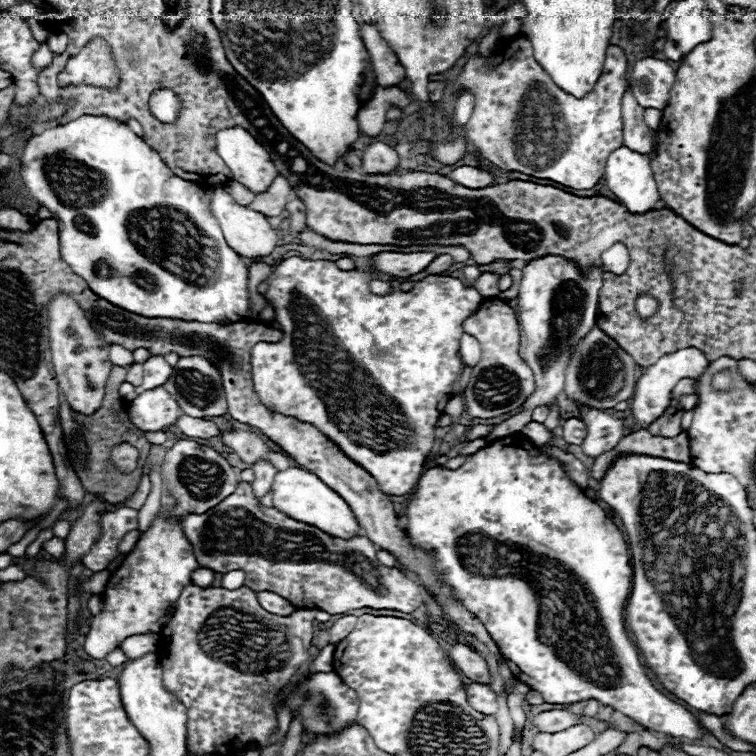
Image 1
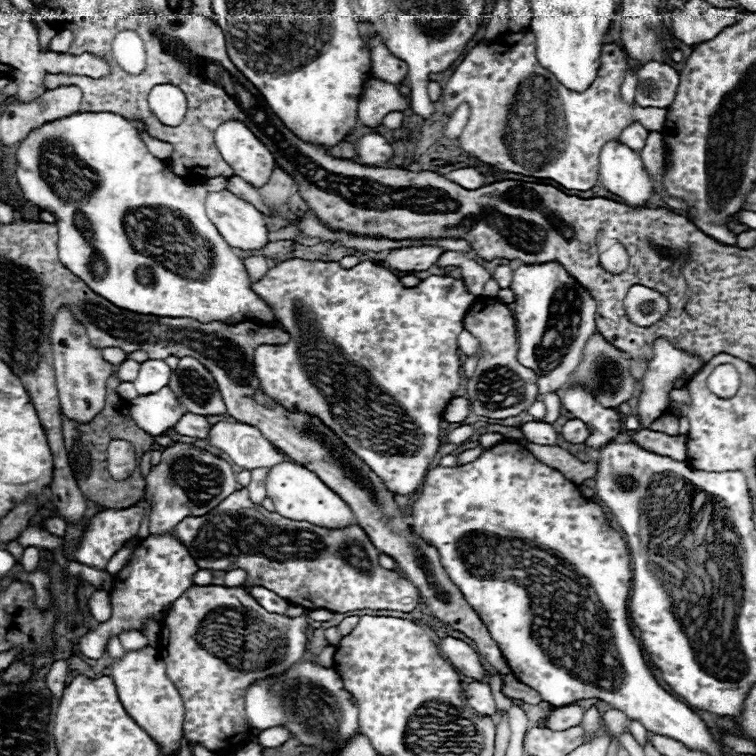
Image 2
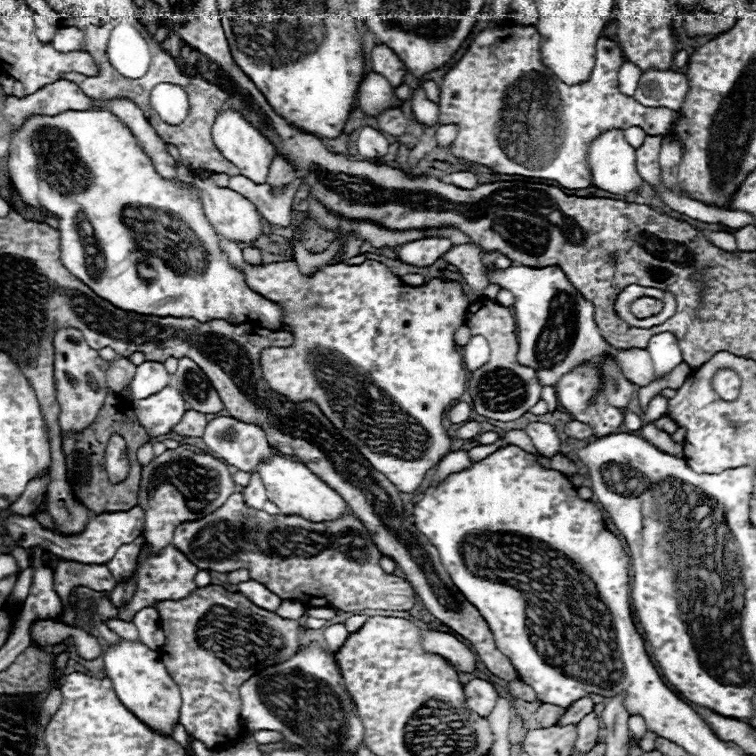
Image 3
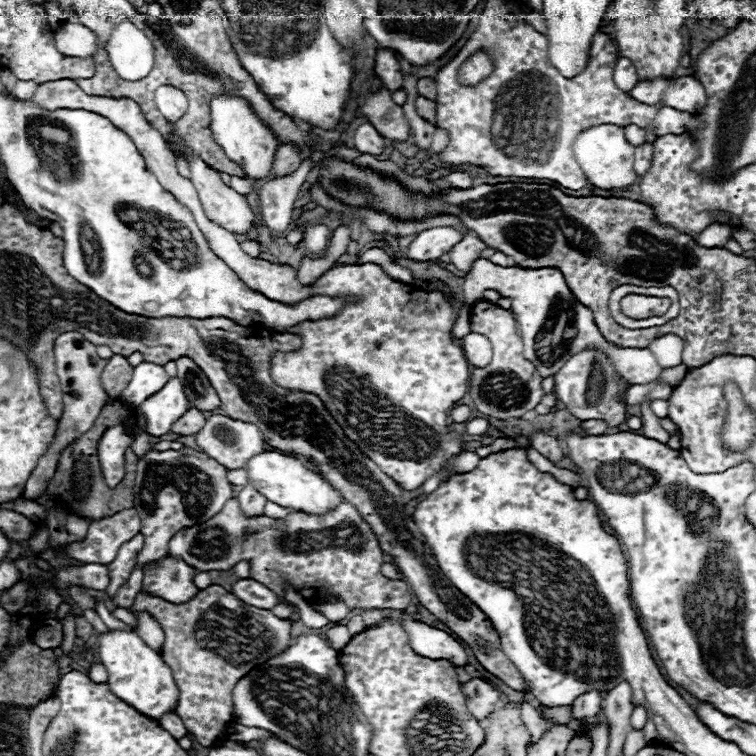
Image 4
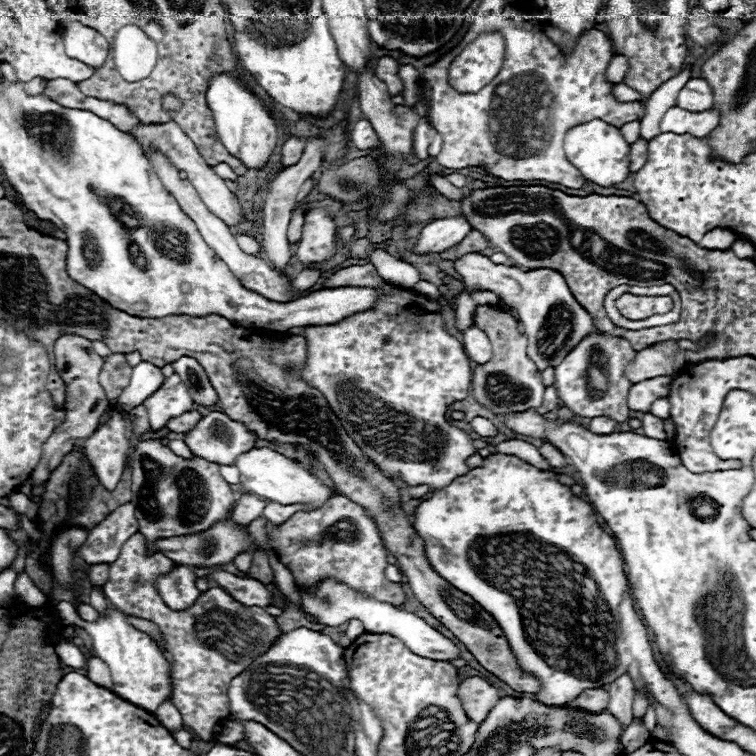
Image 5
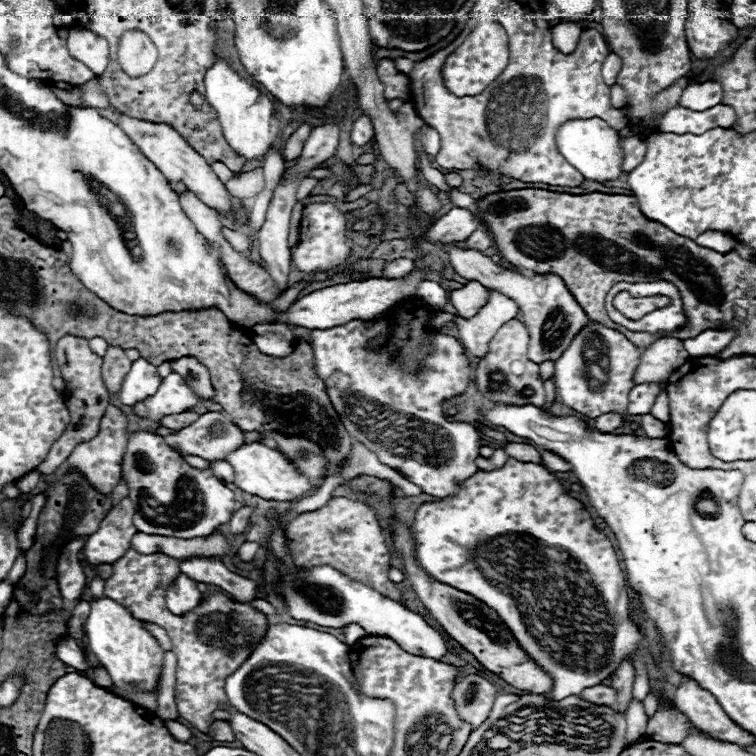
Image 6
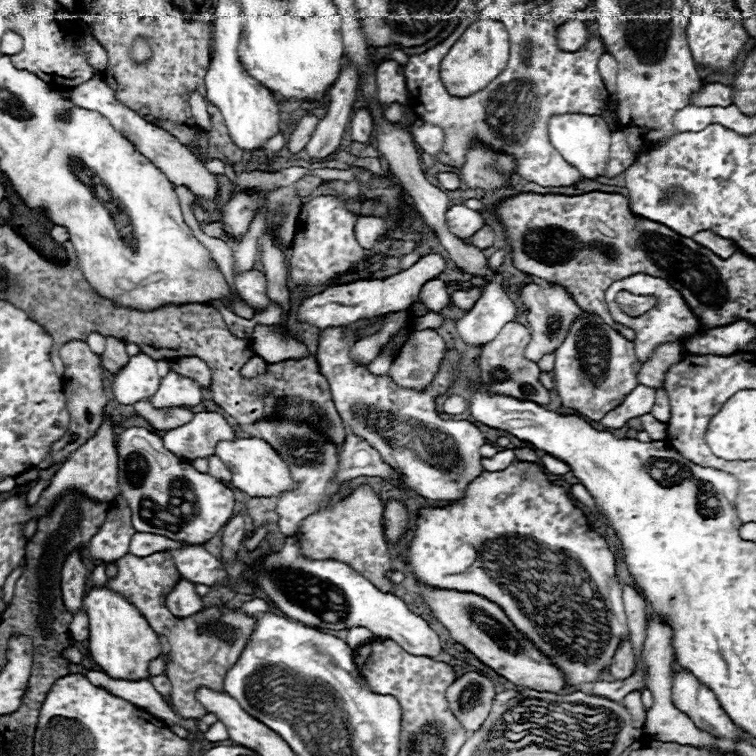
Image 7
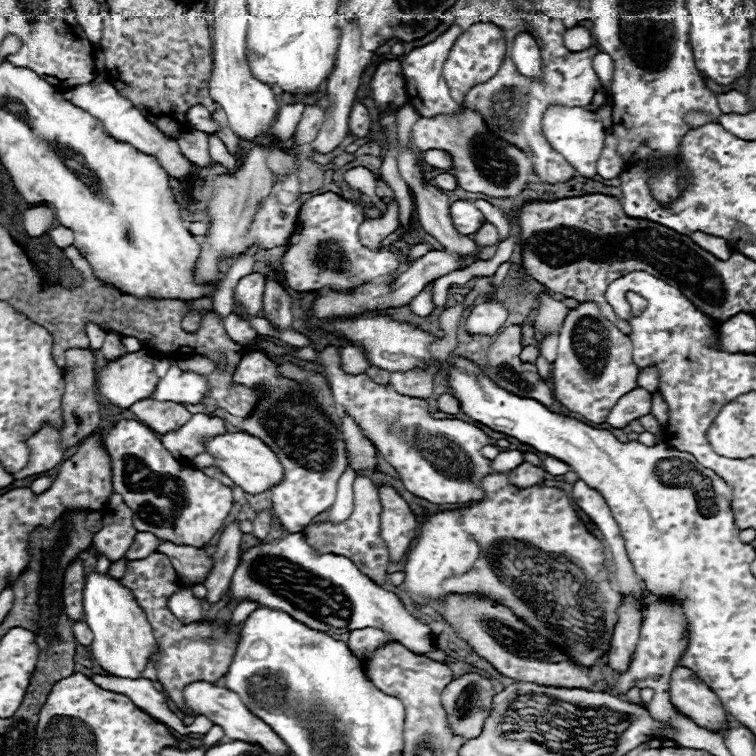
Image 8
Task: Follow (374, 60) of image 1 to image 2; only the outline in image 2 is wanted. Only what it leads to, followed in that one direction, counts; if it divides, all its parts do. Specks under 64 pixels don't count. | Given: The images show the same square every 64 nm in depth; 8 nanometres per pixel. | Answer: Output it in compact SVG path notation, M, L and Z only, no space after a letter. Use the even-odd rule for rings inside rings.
M372 36L370 40L370 58L372 58L372 74L388 84L402 84L406 80L406 62L396 58L382 42L382 38Z

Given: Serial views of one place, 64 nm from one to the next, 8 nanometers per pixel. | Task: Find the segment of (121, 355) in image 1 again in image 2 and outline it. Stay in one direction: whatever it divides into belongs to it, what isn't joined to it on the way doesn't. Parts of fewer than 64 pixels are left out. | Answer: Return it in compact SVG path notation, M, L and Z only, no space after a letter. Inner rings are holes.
M104 348L102 356L104 356L104 360L106 360L106 362L110 362L110 364L114 364L114 366L122 364L122 362L128 358L120 348Z

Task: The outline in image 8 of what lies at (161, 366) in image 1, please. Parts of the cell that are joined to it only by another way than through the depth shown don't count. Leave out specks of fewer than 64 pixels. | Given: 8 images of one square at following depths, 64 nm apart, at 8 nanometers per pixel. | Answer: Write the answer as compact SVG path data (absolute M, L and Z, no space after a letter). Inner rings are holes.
M146 350L126 352L124 356L106 362L96 372L96 392L98 392L98 396L106 398L118 410L128 410L134 402L152 396L152 392L156 390L156 384L158 384L158 376L154 372L152 354L146 352Z

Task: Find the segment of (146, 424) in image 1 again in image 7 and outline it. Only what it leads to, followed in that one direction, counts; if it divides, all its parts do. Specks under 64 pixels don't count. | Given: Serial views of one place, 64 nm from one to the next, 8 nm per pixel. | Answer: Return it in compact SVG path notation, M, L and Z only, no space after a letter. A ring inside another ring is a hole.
M170 370L156 390L156 394L150 398L150 402L156 408L162 406L196 406L202 402L202 386L196 380L190 380L186 376L180 376L178 372Z

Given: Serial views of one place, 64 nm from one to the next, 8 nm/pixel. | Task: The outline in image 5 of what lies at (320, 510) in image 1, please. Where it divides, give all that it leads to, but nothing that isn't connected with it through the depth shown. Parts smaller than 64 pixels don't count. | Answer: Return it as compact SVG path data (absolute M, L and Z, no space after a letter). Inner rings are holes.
M254 446L250 452L244 452L236 458L236 468L240 470L240 486L246 492L254 492L262 496L262 500L278 502L278 504L300 504L300 502L316 502L318 508L334 496L332 488L322 484L314 474L304 470L296 460L282 456L272 448L258 448Z

